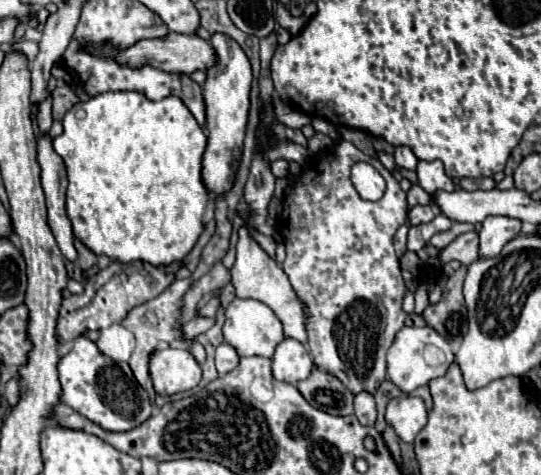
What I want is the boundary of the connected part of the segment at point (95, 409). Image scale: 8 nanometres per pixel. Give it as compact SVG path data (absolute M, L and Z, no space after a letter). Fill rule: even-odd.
M79 336L69 354L59 362L59 380L61 380L61 402L71 406L81 416L89 418L97 426L109 432L125 432L141 426L151 416L151 402L147 392L137 384L133 372L127 364L117 364L111 358L103 356L97 346Z

